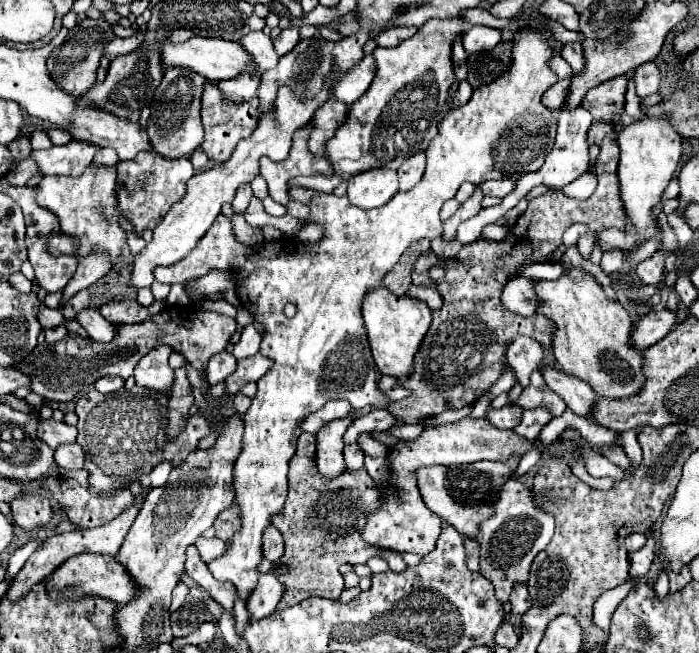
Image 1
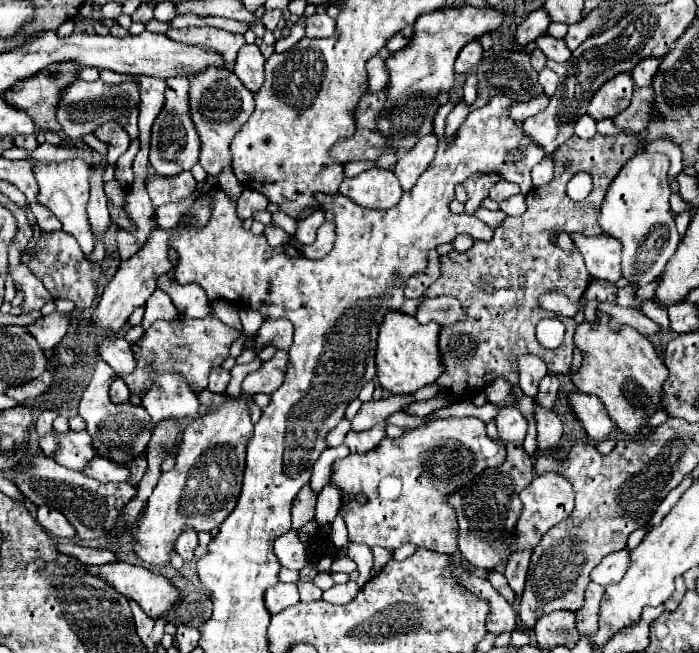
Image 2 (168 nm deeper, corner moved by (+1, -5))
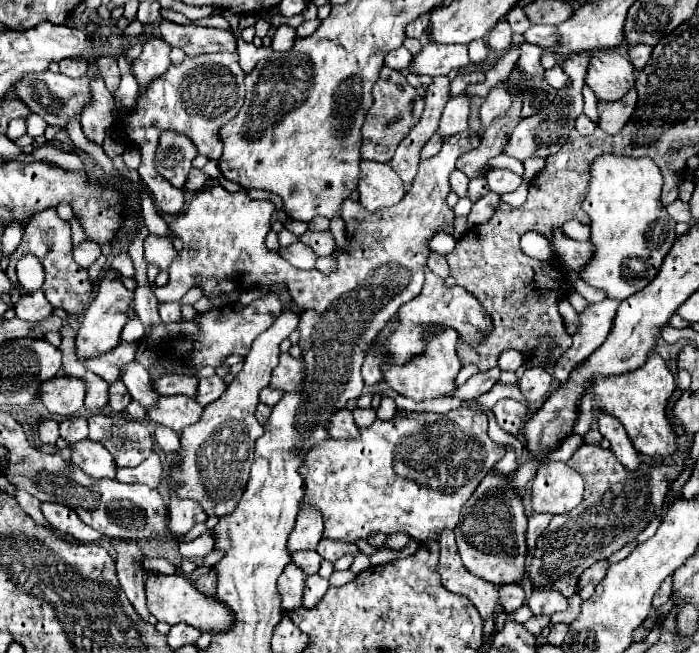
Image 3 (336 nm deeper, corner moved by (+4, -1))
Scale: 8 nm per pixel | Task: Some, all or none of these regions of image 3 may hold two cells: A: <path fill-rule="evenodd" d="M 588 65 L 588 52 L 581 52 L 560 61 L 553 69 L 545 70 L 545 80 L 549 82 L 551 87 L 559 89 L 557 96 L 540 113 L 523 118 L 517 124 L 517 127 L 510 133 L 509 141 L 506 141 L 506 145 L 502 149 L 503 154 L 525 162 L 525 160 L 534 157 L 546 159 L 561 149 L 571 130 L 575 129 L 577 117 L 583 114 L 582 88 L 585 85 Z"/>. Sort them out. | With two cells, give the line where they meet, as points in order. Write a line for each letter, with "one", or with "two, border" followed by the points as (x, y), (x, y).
A: two, border (560, 62), (561, 68), (569, 82), (559, 89)

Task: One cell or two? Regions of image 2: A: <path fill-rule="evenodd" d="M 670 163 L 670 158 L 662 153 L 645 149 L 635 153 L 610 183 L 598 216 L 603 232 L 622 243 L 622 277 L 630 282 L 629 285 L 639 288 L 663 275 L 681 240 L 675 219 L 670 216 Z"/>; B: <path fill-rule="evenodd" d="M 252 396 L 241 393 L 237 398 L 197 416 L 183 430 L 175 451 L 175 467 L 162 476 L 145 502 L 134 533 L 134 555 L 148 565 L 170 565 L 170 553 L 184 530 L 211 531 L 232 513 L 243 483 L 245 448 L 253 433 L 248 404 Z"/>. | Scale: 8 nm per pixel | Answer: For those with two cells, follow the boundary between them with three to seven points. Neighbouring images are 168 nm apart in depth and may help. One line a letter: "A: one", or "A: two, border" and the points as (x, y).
A: one
B: one

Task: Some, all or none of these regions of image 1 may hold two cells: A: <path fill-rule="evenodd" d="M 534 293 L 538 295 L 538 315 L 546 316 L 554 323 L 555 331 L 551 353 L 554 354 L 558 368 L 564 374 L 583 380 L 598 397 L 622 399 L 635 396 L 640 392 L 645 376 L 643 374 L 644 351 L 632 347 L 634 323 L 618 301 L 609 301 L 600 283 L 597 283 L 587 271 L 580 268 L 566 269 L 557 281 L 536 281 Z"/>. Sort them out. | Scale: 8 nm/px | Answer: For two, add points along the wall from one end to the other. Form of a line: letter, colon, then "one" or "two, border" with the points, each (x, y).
A: one

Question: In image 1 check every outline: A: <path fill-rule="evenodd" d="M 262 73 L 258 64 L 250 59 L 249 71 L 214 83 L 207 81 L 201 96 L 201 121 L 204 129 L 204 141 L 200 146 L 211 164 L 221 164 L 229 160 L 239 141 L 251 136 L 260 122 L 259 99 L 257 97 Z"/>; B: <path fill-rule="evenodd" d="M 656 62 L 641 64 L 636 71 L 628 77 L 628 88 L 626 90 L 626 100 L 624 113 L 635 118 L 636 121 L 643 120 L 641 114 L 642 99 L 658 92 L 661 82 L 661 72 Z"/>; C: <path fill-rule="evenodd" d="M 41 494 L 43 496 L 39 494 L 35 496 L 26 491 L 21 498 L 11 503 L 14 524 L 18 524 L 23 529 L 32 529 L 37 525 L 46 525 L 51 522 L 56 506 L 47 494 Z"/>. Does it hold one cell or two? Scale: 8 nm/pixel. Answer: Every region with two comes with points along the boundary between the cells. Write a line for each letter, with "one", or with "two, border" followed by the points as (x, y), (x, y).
A: two, border (217, 83), (216, 86), (220, 91), (233, 101), (243, 101), (253, 96), (256, 97)
B: two, border (630, 74), (635, 93), (641, 99)
C: one

